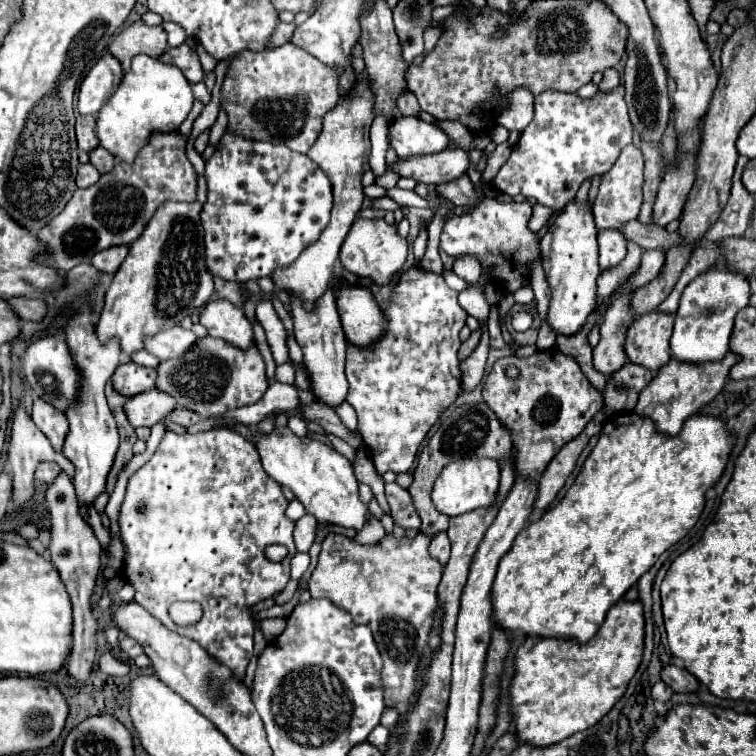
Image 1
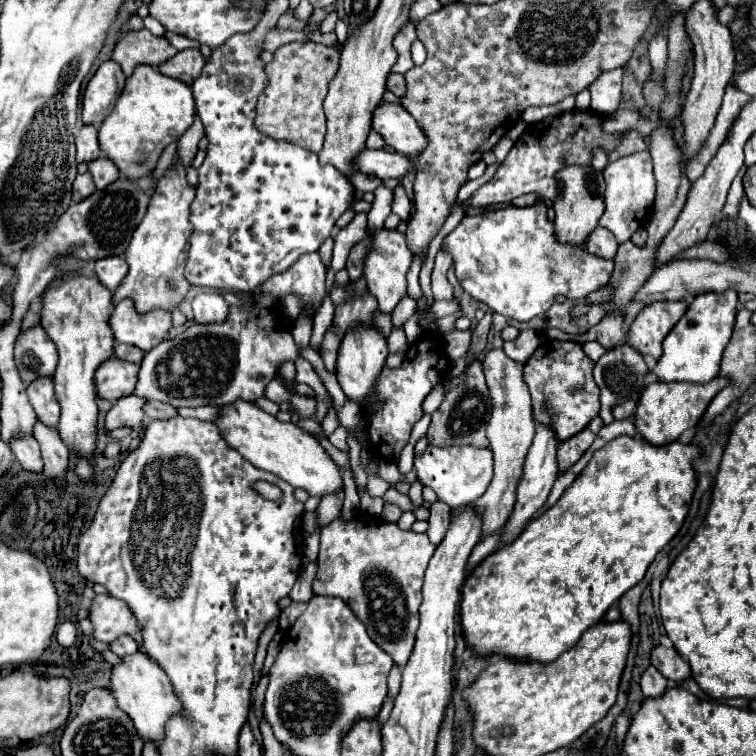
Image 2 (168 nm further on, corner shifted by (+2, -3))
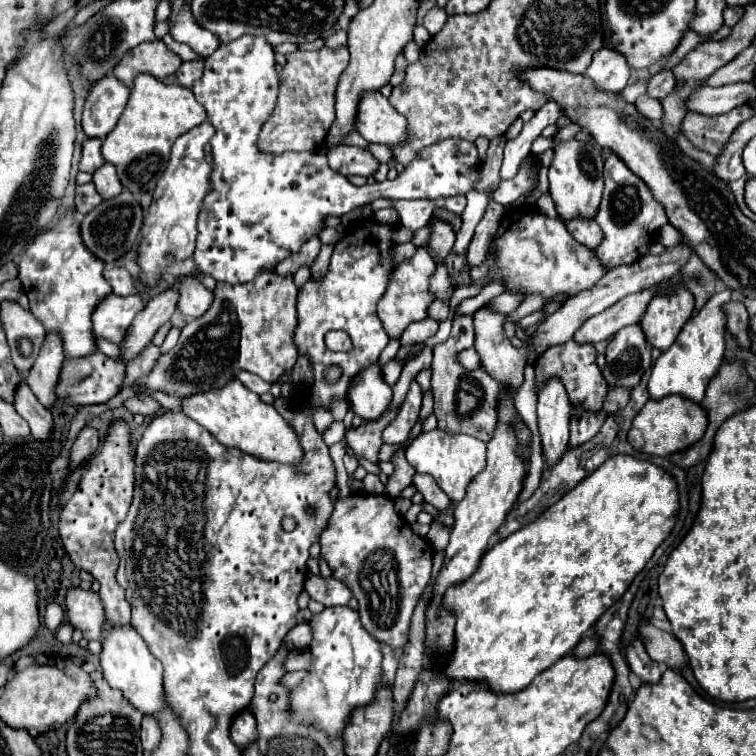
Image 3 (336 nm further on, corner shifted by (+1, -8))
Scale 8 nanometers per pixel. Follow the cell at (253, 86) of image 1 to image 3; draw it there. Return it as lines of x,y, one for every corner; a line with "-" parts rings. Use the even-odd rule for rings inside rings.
347,46
339,50
321,48
317,52
299,52
287,56
287,66
281,72
279,100
273,116
265,122
257,148
265,154
283,154
283,152
303,152
317,150
335,120
335,88
341,72
349,62

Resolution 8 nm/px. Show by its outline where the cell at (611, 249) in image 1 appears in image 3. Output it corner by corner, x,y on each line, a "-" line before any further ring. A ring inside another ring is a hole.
579,216
573,220
563,220
563,224
569,230
569,234
587,248
597,248
597,244
601,242
601,228
597,228
597,222
589,218

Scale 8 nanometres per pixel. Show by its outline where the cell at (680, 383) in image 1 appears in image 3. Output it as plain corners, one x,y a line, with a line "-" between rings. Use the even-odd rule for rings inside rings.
667,396
663,400
649,400
645,408
635,416
631,430
627,434
629,444
643,454
649,456
669,456
681,450
687,450
691,444
695,444
707,428
707,412
681,396

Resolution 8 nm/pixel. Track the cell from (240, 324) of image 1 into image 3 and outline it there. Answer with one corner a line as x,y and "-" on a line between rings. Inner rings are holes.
181,276
175,280
179,300
177,310
189,318
199,318
209,310
209,304
213,302
213,292
207,290
199,280
193,276

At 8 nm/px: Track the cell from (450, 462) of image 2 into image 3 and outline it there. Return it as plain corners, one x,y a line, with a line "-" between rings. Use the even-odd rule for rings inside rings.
429,430
429,432
421,432
405,450
405,456
409,460
409,464
415,466
417,472
421,474
431,474
439,488
455,502
463,500
465,496
465,488
469,486
469,480
473,480
473,476
477,472
481,472
481,468
485,468
485,450
487,444
483,440
477,440
473,436
467,434
451,434
445,430

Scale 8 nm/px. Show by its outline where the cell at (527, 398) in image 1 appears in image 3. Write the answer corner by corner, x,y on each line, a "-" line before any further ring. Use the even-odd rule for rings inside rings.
569,340
569,344
553,346
535,364
537,388
549,376
561,376
561,380
563,380
567,392
569,392
571,404
585,404
585,408
593,408
597,412
597,410
603,408
603,398
607,394
607,382
605,382
605,378
603,378
595,360
597,360
597,350
595,350
593,344
577,344
575,340

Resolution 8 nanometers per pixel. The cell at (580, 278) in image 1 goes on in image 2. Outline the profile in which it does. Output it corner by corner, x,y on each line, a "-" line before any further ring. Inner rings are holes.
566,167
556,175
560,183
560,195
554,199
554,229
556,239
566,245
582,247
588,235
598,227
598,219
604,213
604,179
602,173
592,171
592,167

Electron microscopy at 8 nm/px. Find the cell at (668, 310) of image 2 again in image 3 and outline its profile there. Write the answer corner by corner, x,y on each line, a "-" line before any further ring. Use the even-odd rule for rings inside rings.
677,286
671,294
655,294
641,318
649,344
661,352
667,350
675,342
683,324
691,318
693,306
695,298
687,288

